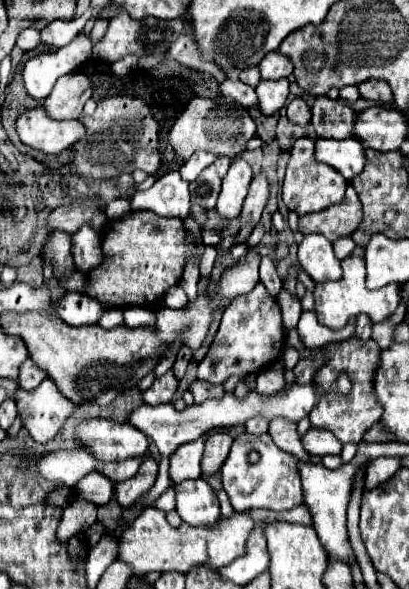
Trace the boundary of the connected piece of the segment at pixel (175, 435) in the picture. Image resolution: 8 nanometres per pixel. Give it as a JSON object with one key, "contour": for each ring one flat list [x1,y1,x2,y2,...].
{"contour":[[294,383,294,385,288,385,288,389,276,391,272,395,262,395,258,391,250,391,244,399,238,399,236,395,226,393,222,399,208,399,208,401,198,403,198,405,194,403,194,405,188,405,184,411,176,411,172,403,164,403,164,405,156,405,156,407,142,405,142,407,134,409,132,415,130,415,130,423,136,429,144,431,144,435,152,437,152,441,158,445,159,452,162,453,162,463,159,464,158,476,156,483,152,485,152,489,148,493,144,493,133,506,128,507,126,510,135,511,138,504,150,505,150,501,160,497,172,485,170,477,168,477,168,457,178,445,190,443,190,441,194,441,194,439,198,439,198,437,202,437,202,435,206,435,210,431,218,431,222,427,228,429,228,427,234,427,234,425,242,425,252,417,264,417,268,421,274,421,274,419,282,417,282,419,288,419,292,423,298,423,326,395,328,395,326,391,318,389,318,383,310,383,310,385]]}

